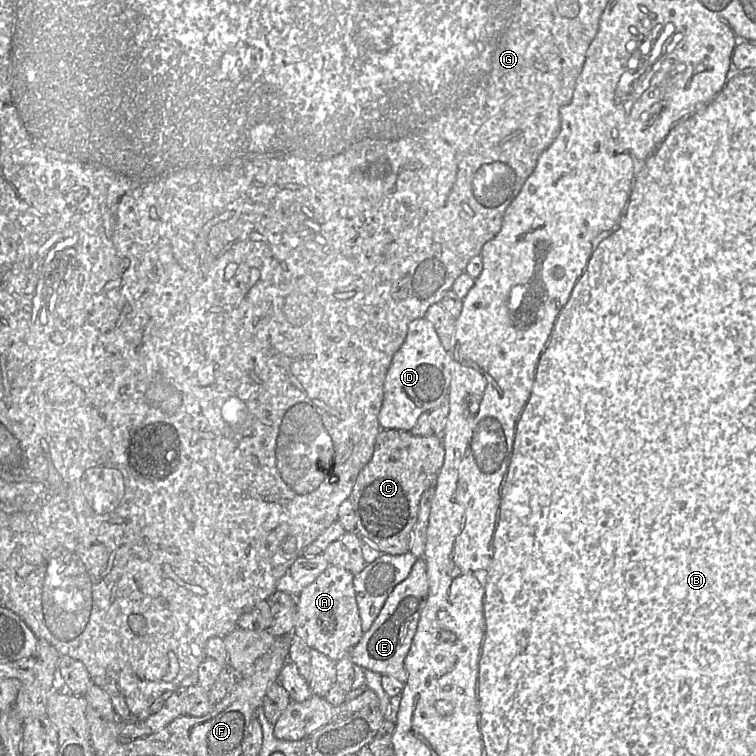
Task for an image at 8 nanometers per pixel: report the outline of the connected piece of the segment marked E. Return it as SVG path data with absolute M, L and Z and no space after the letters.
M423 557L414 563L409 576L396 585L388 596L379 615L361 640L349 651L352 662L364 669L381 675L394 677L405 685L408 673L405 669L405 657L411 647L417 630L421 612L429 593L427 564Z

